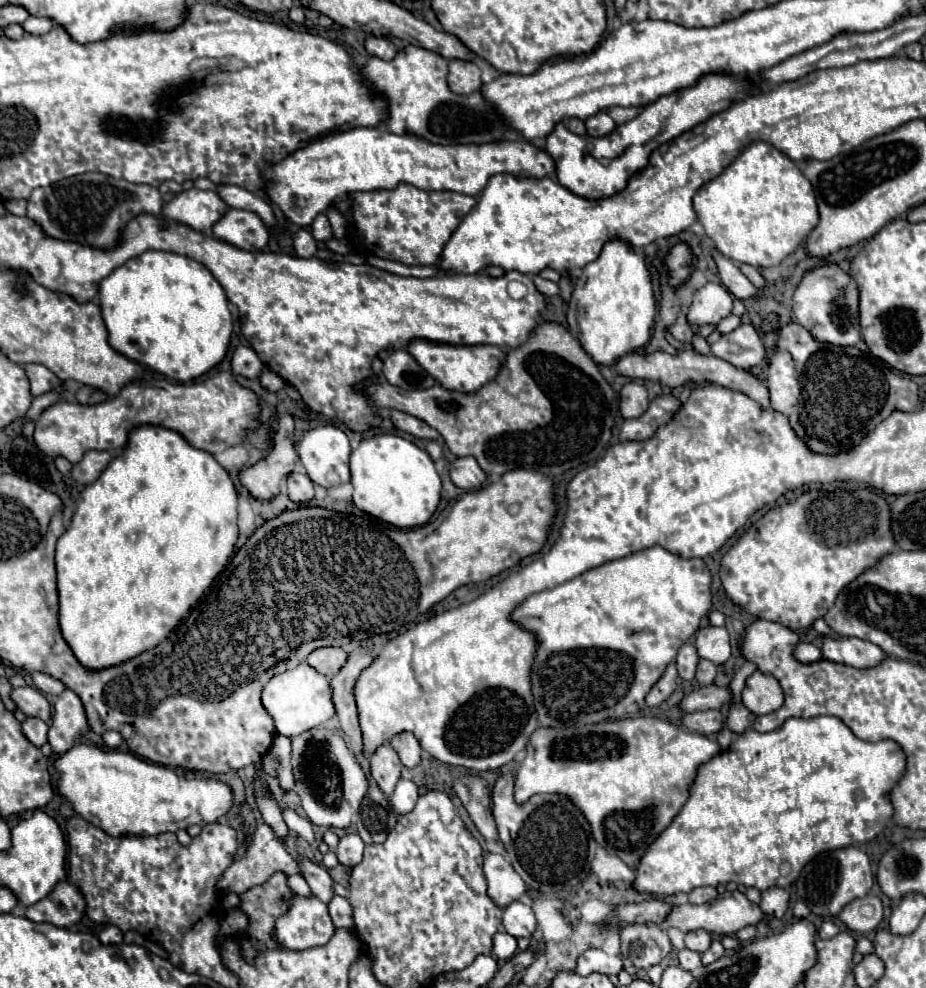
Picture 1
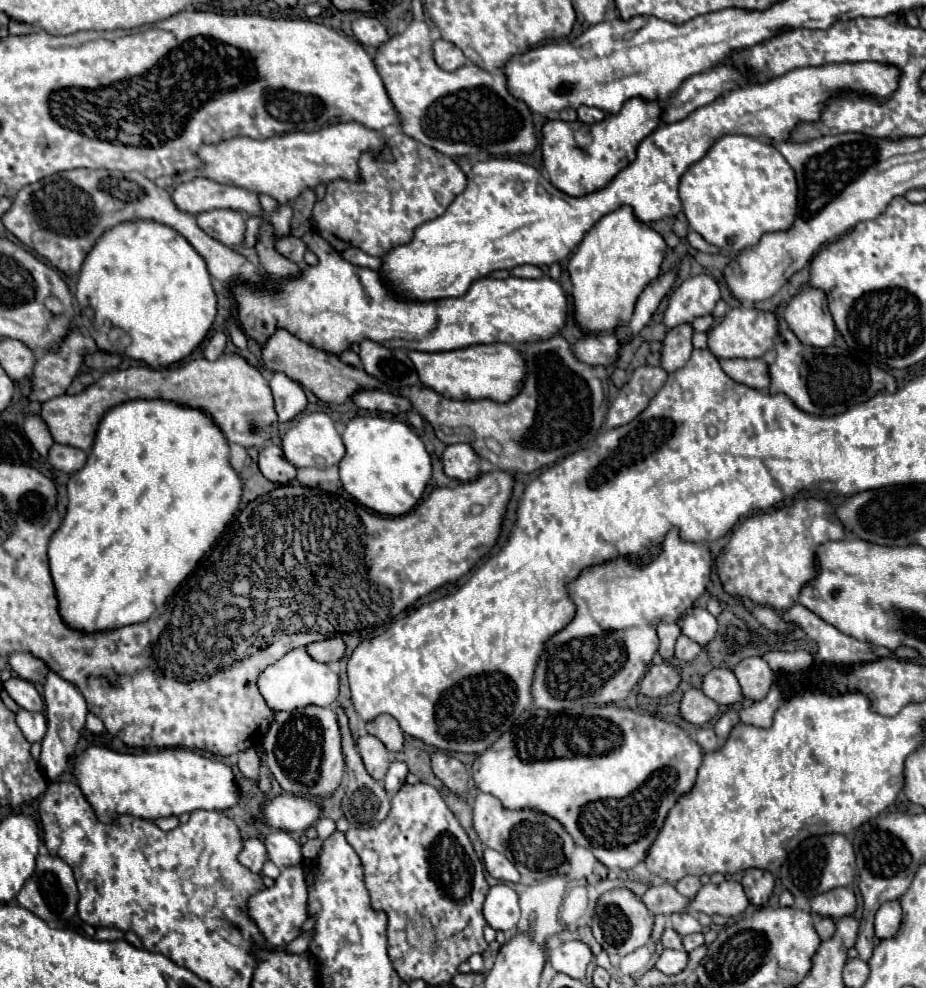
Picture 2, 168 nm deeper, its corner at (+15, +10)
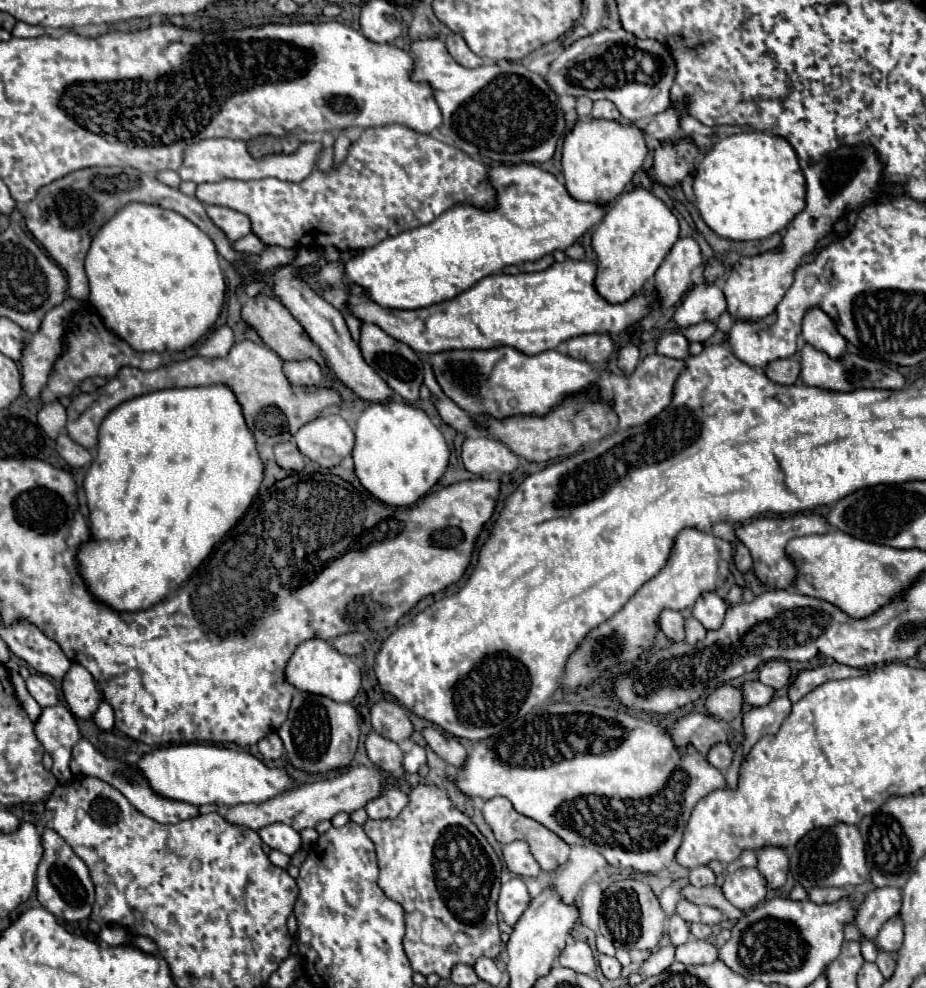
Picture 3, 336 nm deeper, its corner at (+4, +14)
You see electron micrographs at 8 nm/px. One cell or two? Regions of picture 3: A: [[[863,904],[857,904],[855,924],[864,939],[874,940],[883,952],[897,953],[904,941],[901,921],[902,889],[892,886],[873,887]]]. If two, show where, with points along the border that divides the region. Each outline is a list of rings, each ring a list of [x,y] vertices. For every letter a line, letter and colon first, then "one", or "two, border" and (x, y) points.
A: two, border (899, 915), (897, 914), (889, 918), (879, 928), (874, 939)

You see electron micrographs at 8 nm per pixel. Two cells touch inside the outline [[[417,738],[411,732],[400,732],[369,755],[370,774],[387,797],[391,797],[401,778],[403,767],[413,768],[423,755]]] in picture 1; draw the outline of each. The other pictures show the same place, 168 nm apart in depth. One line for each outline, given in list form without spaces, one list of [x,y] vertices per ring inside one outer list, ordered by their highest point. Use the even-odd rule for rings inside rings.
[[[400,732],[391,738],[390,744],[396,750],[403,767],[413,768],[422,760],[423,751],[417,738],[411,732]]]
[[[390,741],[384,742],[369,755],[370,774],[377,786],[387,797],[391,797],[399,783],[403,763]]]

